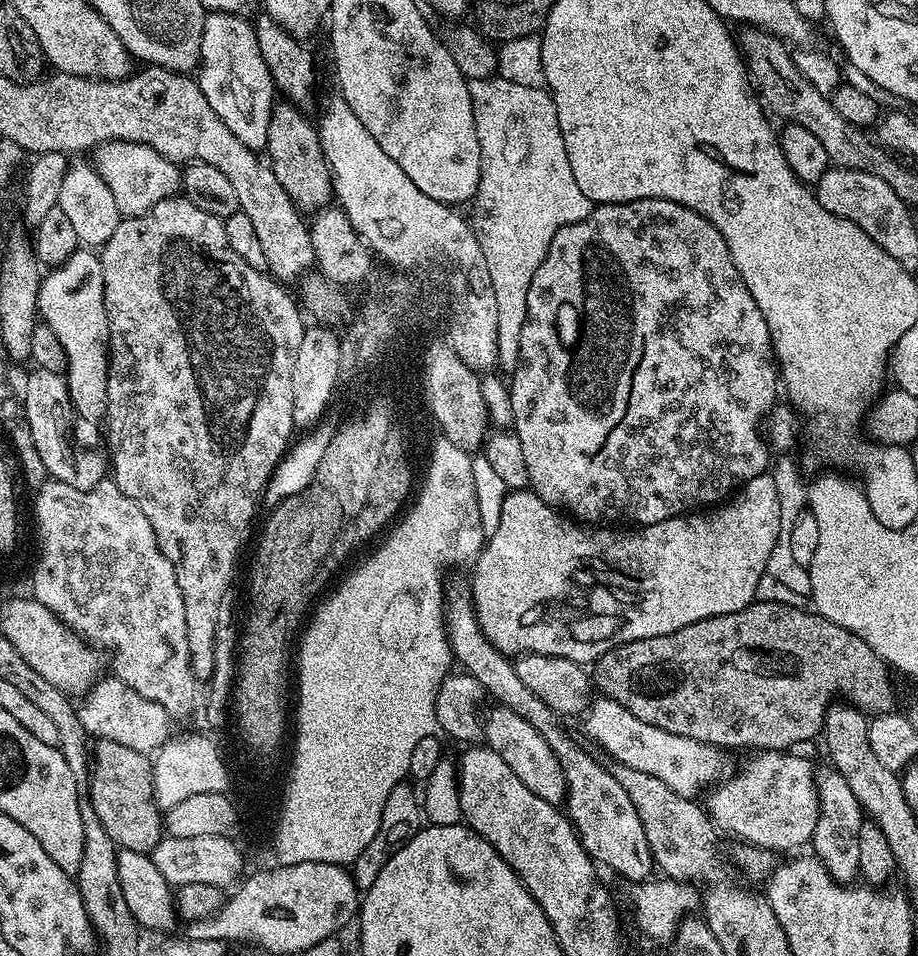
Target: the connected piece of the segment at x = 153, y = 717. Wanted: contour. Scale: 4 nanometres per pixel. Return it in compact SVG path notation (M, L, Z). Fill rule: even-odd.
M115 675L106 676L96 680L79 701L76 709L78 718L89 737L122 743L123 746L147 754L159 752L173 735L173 717L169 716L162 706L158 706L158 702L150 702L150 698L142 698L142 694L123 684Z

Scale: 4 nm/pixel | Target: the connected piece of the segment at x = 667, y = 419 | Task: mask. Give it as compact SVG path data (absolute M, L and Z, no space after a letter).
M628 200L625 204L602 204L593 207L592 213L584 220L580 220L576 224L569 224L567 228L560 228L558 234L552 240L550 256L552 260L564 260L564 266L572 266L572 262L574 262L574 266L578 266L578 270L584 272L582 288L580 289L581 294L578 295L578 304L576 306L580 312L580 339L579 343L572 348L572 353L576 356L576 360L572 360L572 364L576 364L576 376L596 376L596 368L604 368L604 376L608 376L608 392L588 392L588 388L576 388L576 396L572 396L572 392L568 392L568 380L564 380L564 384L536 384L536 341L520 341L520 361L515 372L511 373L510 376L513 425L518 441L522 442L523 457L526 458L526 466L529 468L528 479L536 495L541 496L544 499L544 503L552 505L553 508L563 510L565 513L575 517L577 521L587 522L592 526L603 524L608 526L643 526L669 520L672 516L683 516L693 510L703 509L705 506L719 505L725 498L731 497L750 478L765 475L769 471L768 452L770 453L770 445L765 433L762 431L762 425L778 400L776 398L778 372L773 365L772 368L768 365L768 356L770 360L770 341L766 318L762 318L762 310L758 310L758 306L754 302L746 282L742 282L742 278L730 258L730 250L726 246L720 231L702 214L698 214L678 202L670 202L669 200Z

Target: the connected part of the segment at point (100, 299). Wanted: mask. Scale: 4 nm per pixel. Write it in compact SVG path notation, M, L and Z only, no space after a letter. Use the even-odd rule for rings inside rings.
M78 250L51 276L52 280L40 281L40 316L57 335L68 359L68 394L71 407L80 415L74 420L75 441L81 447L94 448L99 438L101 441L102 421L108 410L110 345L102 262L95 251Z

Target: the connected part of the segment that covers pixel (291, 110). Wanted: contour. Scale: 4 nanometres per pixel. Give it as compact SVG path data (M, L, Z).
M282 100L273 105L265 151L268 164L286 194L300 211L314 214L333 201L332 174L325 162L319 129L301 112L291 101Z

